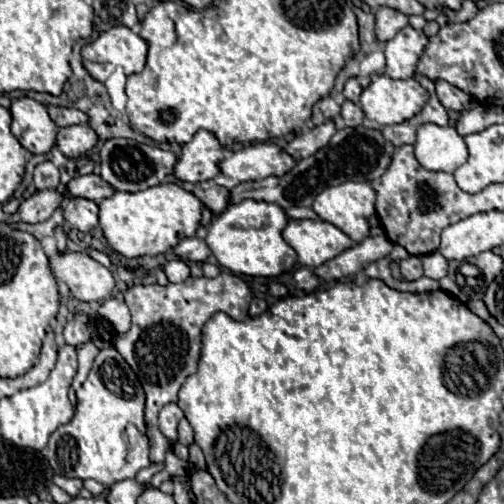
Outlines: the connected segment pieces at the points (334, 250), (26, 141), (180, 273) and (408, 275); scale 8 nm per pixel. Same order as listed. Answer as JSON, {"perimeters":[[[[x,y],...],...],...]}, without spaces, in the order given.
{"perimeters":[[[[290,220],[282,236],[296,250],[298,262],[308,268],[318,268],[352,246],[340,228],[324,220]]],[[[20,98],[12,102],[12,134],[32,154],[48,154],[56,144],[58,126],[50,120],[46,106],[32,100]]],[[[172,260],[164,266],[164,272],[168,276],[170,282],[184,282],[188,276],[190,276],[190,268],[186,262],[182,260]]],[[[410,256],[406,260],[400,262],[400,272],[404,276],[404,280],[418,280],[424,276],[424,268],[418,256]]]]}

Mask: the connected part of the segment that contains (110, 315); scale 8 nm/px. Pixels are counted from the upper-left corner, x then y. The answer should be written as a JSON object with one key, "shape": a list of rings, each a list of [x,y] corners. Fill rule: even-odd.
{"shape":[[[116,298],[104,300],[98,308],[98,318],[106,320],[114,336],[122,336],[130,330],[130,312],[124,302],[118,302]]]}

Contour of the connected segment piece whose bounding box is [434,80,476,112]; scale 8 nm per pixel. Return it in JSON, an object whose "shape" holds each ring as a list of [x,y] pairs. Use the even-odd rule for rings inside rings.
{"shape":[[[434,80],[436,84],[436,94],[438,94],[438,100],[450,108],[450,110],[456,110],[456,112],[466,112],[470,110],[476,102],[472,96],[464,94],[462,90],[458,90],[456,86],[448,84],[446,80]]]}

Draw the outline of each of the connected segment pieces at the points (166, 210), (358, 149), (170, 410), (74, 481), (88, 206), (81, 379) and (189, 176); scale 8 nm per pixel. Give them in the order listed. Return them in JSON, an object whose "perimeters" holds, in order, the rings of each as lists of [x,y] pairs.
{"perimeters":[[[[158,184],[144,192],[116,192],[114,196],[100,202],[100,226],[108,244],[126,258],[140,256],[158,256],[174,246],[178,246],[184,238],[196,234],[202,220],[202,200],[198,200],[192,192],[186,192],[178,184]]],[[[364,126],[342,128],[332,136],[332,140],[326,148],[318,150],[310,158],[300,160],[284,176],[280,176],[280,178],[270,176],[270,178],[260,180],[260,182],[240,184],[238,188],[234,188],[230,202],[236,204],[236,202],[242,202],[246,198],[252,198],[252,200],[264,200],[264,202],[278,204],[284,210],[288,210],[292,206],[312,206],[318,192],[322,192],[328,186],[342,184],[348,180],[372,182],[372,180],[380,178],[382,172],[388,168],[392,154],[394,154],[394,146],[382,138],[380,130],[370,130]]],[[[174,402],[166,404],[166,408],[162,408],[162,412],[158,414],[160,432],[162,432],[168,440],[178,440],[176,426],[178,426],[180,418],[184,418],[184,412],[182,412],[182,410],[178,408],[178,404],[174,404]]],[[[54,476],[54,482],[64,490],[64,492],[68,492],[72,498],[76,498],[78,494],[80,494],[80,490],[84,488],[84,484],[82,484],[82,480],[78,480],[78,478],[64,478],[64,476]]],[[[70,198],[64,202],[64,218],[70,228],[90,232],[98,226],[98,204],[86,198]]],[[[91,340],[81,343],[77,346],[78,370],[68,391],[70,402],[75,410],[77,404],[75,391],[82,386],[88,377],[98,352],[99,349],[91,342]]],[[[200,130],[192,142],[182,146],[182,152],[174,164],[174,176],[182,182],[204,182],[218,174],[218,162],[224,158],[224,148],[214,134]]]]}

